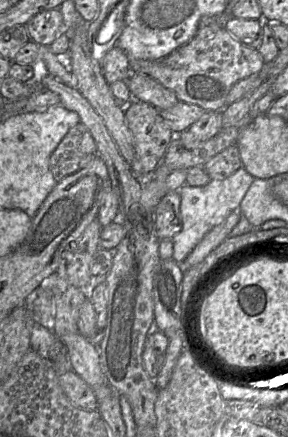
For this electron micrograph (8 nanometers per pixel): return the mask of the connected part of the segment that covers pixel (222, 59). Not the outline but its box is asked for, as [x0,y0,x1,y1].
[131,28,265,111]

